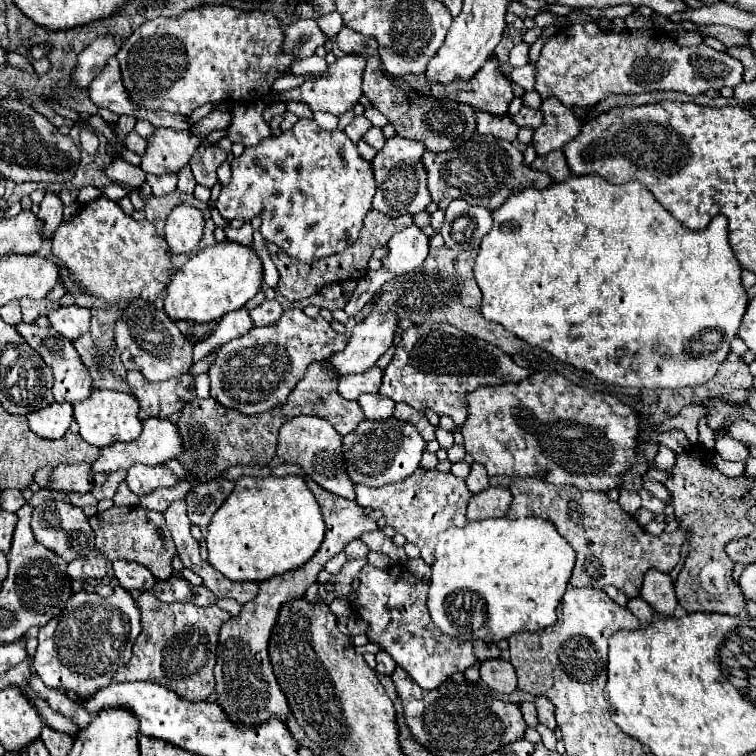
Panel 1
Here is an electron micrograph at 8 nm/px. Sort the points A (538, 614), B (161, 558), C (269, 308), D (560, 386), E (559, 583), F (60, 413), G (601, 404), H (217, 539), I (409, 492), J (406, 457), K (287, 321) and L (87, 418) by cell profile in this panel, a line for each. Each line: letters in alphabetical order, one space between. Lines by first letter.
A E
B
C
D G
F
H
I
J
K
L

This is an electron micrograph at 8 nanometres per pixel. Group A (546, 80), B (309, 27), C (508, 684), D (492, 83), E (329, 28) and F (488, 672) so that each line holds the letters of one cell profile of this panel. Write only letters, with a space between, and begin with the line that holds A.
A
B
C F
D
E

